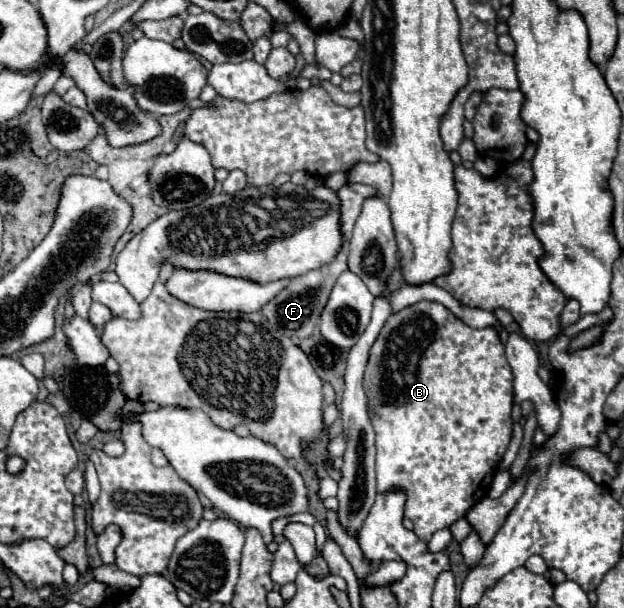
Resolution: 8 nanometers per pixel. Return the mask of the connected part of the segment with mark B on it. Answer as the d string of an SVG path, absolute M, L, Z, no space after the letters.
M418 301L398 313L392 313L388 321L384 323L376 343L370 349L370 359L364 375L364 391L368 397L368 405L372 411L370 419L376 431L376 481L378 481L378 491L392 491L392 489L402 489L406 493L406 517L414 523L414 533L422 541L430 541L430 537L444 527L450 527L454 521L462 519L472 505L476 505L480 499L488 495L490 483L494 473L498 471L500 459L506 453L506 447L512 437L512 371L504 355L504 345L496 329L486 327L486 329L472 329L468 327L462 319L458 319L450 309L446 309L442 303L432 303L432 301Z

